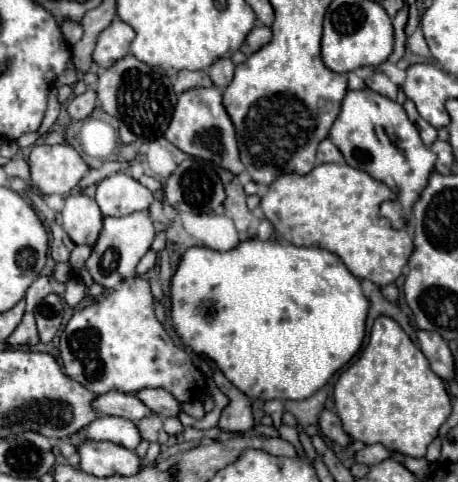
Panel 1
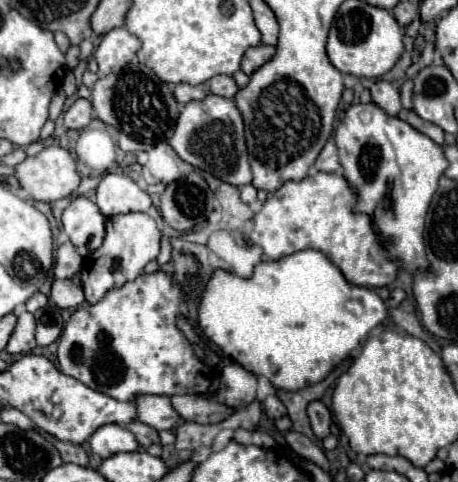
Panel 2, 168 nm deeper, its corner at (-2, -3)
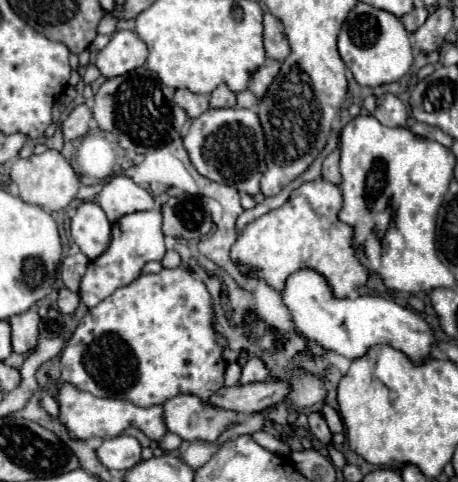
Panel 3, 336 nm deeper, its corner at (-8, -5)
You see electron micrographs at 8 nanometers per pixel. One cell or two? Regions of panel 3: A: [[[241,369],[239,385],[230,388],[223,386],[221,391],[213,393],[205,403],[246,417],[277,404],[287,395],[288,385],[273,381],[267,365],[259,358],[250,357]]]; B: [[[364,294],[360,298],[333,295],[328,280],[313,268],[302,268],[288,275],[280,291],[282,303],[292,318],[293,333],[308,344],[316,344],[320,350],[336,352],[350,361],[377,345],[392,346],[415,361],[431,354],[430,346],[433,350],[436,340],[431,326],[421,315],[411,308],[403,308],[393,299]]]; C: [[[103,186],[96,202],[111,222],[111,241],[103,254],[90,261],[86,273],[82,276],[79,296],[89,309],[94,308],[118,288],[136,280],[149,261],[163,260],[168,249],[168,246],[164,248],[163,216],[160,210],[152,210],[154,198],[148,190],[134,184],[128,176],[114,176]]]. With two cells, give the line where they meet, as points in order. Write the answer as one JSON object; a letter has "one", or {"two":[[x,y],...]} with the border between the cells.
{"A":{"two":[[270,379],[254,382],[239,385]]},"B":"one","C":{"two":[[151,210],[132,211],[111,223]]}}

